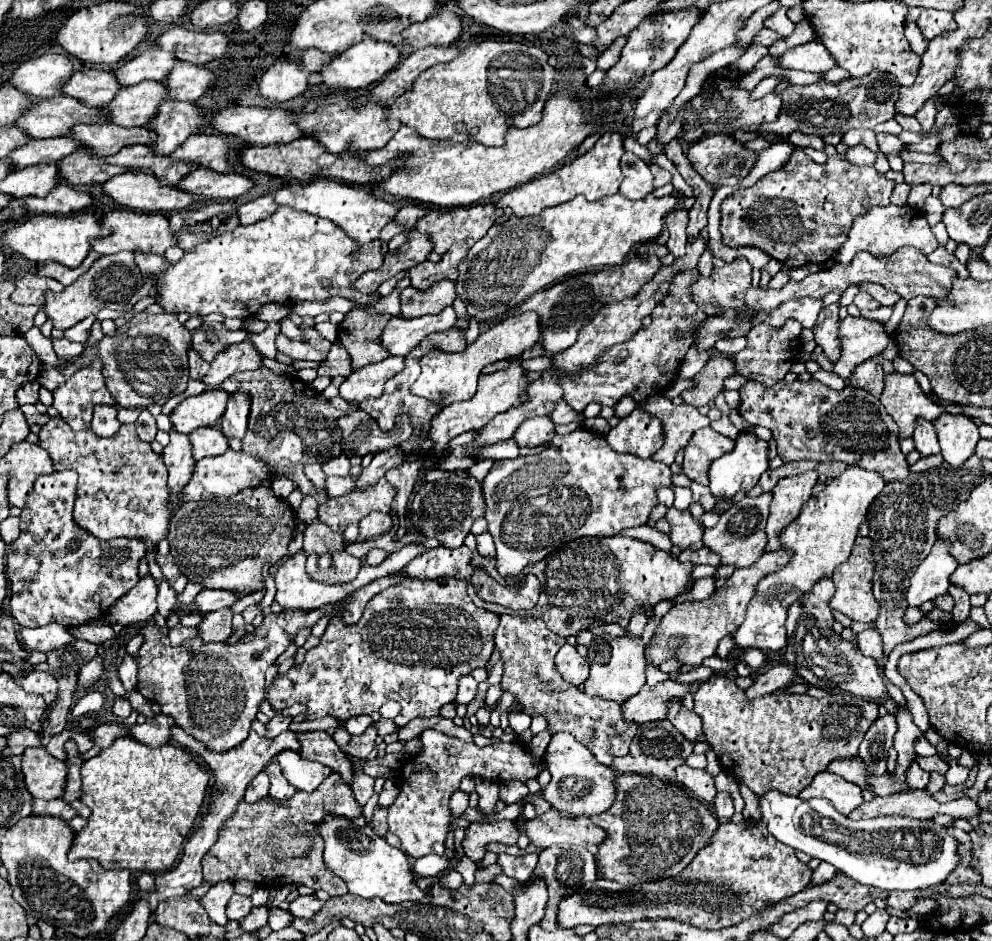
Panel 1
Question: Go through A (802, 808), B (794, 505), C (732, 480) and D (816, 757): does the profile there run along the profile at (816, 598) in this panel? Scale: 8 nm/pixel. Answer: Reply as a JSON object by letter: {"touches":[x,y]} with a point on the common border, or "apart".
{"A":"apart","B":"apart","C":"apart","D":{"touches":[855,695]}}

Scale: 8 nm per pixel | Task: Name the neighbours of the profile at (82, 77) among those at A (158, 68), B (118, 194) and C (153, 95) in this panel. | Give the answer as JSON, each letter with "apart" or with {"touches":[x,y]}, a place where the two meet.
{"A":{"touches":[116,79]},"B":"apart","C":{"touches":[112,98]}}

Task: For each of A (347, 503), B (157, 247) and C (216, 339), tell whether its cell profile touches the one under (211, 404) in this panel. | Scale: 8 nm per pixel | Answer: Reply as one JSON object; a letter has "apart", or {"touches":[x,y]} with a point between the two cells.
{"A":"apart","B":"apart","C":"apart"}

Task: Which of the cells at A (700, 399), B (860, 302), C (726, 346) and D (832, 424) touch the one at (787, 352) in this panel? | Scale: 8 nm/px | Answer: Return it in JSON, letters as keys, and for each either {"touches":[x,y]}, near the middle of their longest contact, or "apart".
{"A":{"touches":[734,365]},"B":"apart","C":{"touches":[743,348]},"D":{"touches":[763,384]}}

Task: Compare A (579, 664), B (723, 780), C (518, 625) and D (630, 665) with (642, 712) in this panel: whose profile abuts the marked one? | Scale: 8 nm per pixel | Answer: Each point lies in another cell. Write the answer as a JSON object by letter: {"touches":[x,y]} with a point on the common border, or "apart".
{"A":"apart","B":"apart","C":{"touches":[624,719]},"D":{"touches":[633,695]}}

